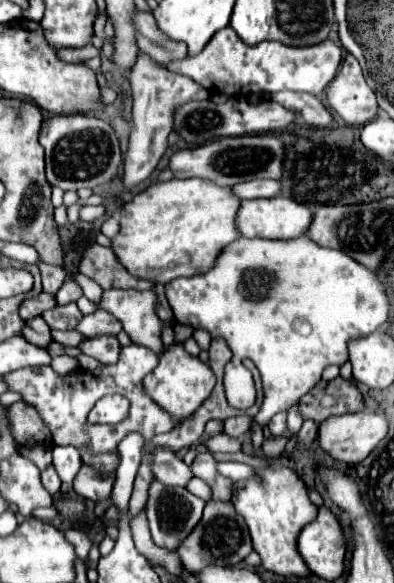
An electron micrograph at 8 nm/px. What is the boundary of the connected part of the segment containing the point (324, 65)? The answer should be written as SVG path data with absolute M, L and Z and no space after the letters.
M228 26L216 32L216 36L212 36L200 54L188 56L180 60L180 64L168 64L168 68L196 80L206 90L222 92L228 96L274 94L280 90L310 92L314 96L320 96L328 82L336 76L340 60L342 48L332 40L324 40L324 44L316 44L316 48L288 48L274 42L264 42L256 48L248 48Z

